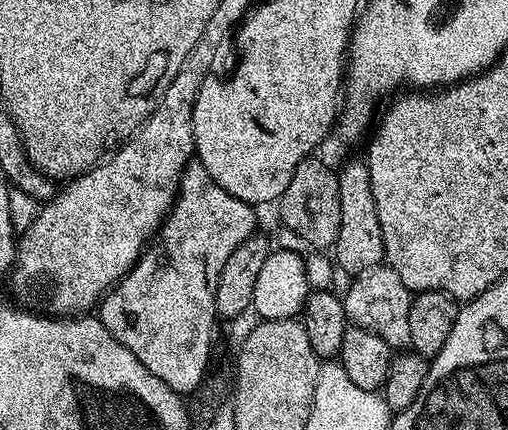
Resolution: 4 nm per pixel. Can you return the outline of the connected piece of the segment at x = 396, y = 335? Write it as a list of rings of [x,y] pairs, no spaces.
[[[383,263],[357,274],[351,281],[354,282],[347,287],[342,297],[347,322],[367,329],[372,335],[378,335],[392,351],[409,350],[412,335],[408,328],[408,307],[412,293],[404,287],[404,283],[400,283],[400,275]]]

